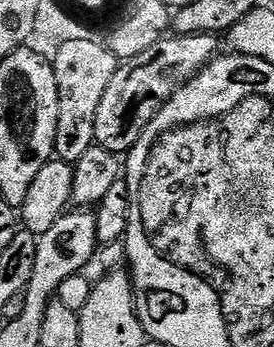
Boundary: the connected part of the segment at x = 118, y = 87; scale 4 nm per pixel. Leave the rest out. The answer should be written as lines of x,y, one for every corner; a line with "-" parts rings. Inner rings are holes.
167,34
156,44
149,46
149,50
137,54
132,60
122,61
117,74
113,74
113,82
109,82
105,95
97,105
96,145
116,154
130,152
137,138
141,138
145,126
153,122
164,102
215,59
220,51
217,41
215,36
201,34

